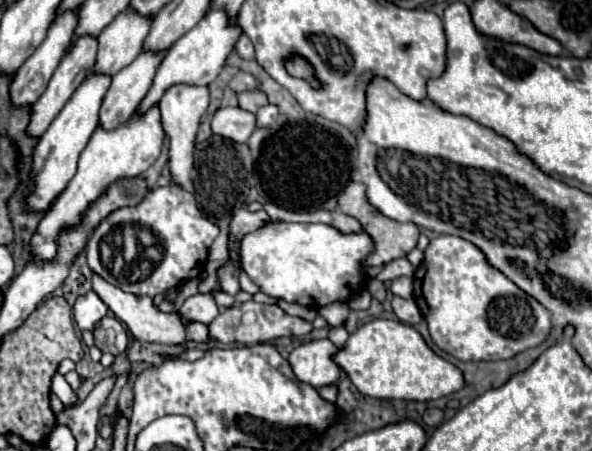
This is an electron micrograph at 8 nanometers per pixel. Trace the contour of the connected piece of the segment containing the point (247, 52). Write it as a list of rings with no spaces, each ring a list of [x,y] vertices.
[[[242,33],[238,43],[236,43],[236,53],[242,57],[242,59],[254,59],[254,45],[252,41]]]

